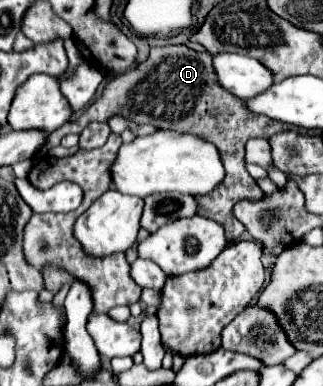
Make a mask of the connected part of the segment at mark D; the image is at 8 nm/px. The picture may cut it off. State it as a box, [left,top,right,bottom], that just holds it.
[41,44,295,240]

